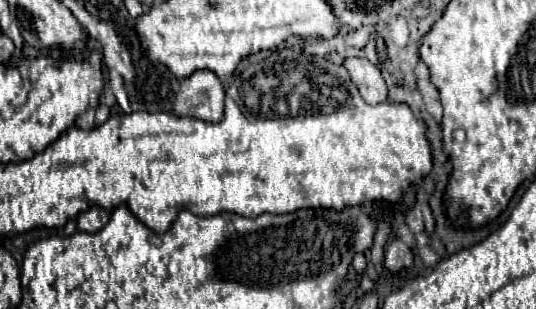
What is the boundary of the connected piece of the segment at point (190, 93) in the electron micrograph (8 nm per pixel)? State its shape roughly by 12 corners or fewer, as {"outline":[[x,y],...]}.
{"outline":[[212,71],[180,81],[174,115],[220,121],[224,87]]}

